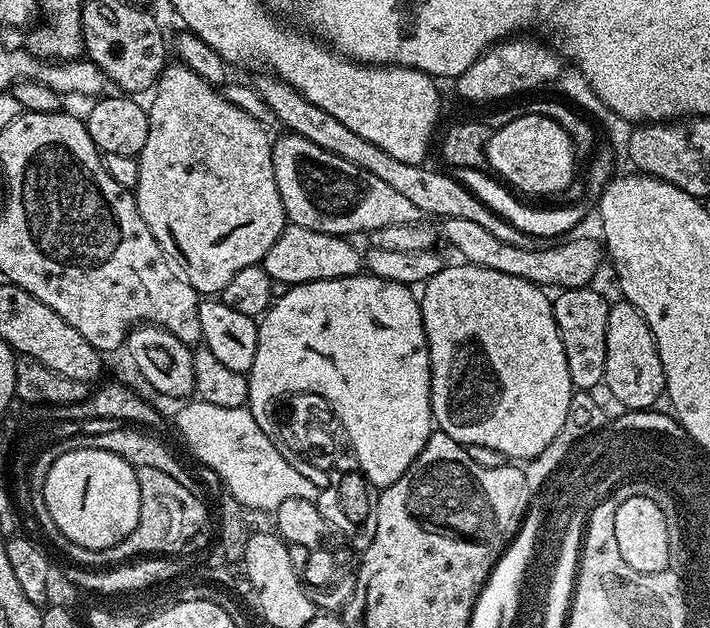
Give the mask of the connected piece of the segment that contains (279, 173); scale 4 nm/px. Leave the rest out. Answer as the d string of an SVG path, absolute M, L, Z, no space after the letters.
M293 132L283 135L275 137L272 161L284 215L291 223L331 236L356 238L359 232L367 234L421 219L422 214L410 198L398 194L398 190L370 174L370 170L362 170L362 166L354 166L354 162L348 162L330 150L322 150L322 146L314 146L310 138L302 138Z

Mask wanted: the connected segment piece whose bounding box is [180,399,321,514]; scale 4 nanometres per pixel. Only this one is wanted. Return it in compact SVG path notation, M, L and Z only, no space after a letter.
M197 399L195 403L186 405L180 412L184 440L210 471L217 472L228 483L227 495L235 498L245 509L258 508L272 514L278 506L282 506L282 502L286 502L286 498L315 500L319 496L319 483L302 478L296 465L282 458L247 407L209 406L202 399Z

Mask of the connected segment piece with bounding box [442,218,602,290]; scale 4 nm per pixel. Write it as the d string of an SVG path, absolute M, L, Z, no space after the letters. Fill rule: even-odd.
M446 218L442 222L444 236L461 252L463 259L470 264L486 266L486 270L498 270L502 274L514 274L514 278L528 280L545 289L563 290L566 288L582 288L593 283L596 271L600 268L602 248L592 240L568 240L556 242L553 248L523 248L510 246L510 242L502 242L502 238L494 238L490 230L478 226L478 222L469 222L463 218ZM564 243L565 244L560 244Z

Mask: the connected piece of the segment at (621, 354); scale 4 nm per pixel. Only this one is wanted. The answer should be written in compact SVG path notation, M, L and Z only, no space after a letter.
M623 298L617 299L617 304L613 303L608 310L608 317L606 318L606 370L604 371L604 382L603 387L608 388L608 392L621 404L622 407L626 408L625 410L648 410L653 407L652 404L656 399L663 397L665 395L666 389L664 387L664 371L662 370L662 362L660 361L660 355L656 349L656 340L652 337L652 331L650 326L646 322L646 318L642 318L642 314L629 302Z

